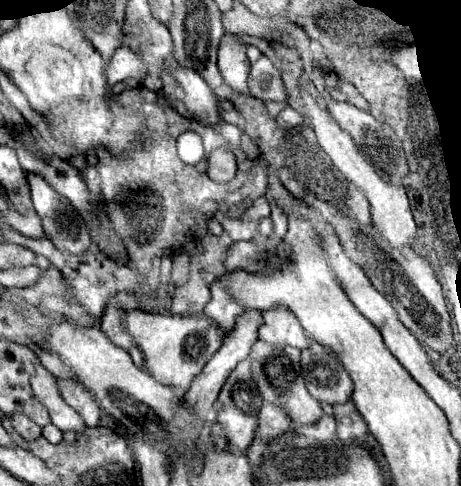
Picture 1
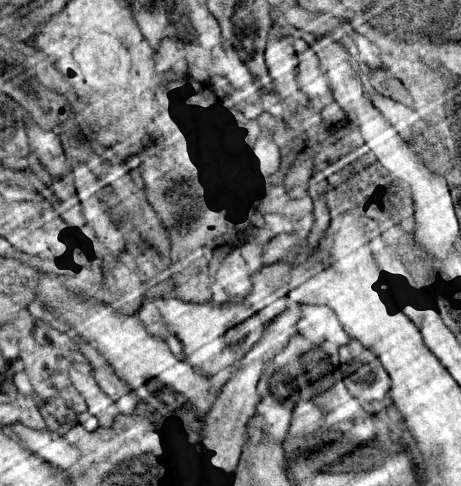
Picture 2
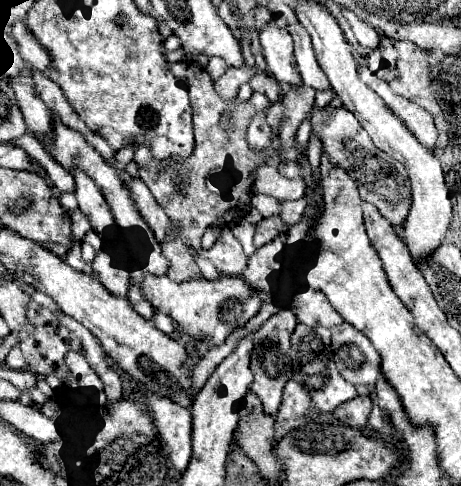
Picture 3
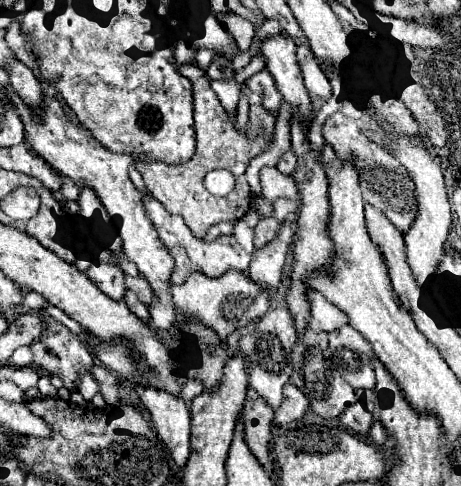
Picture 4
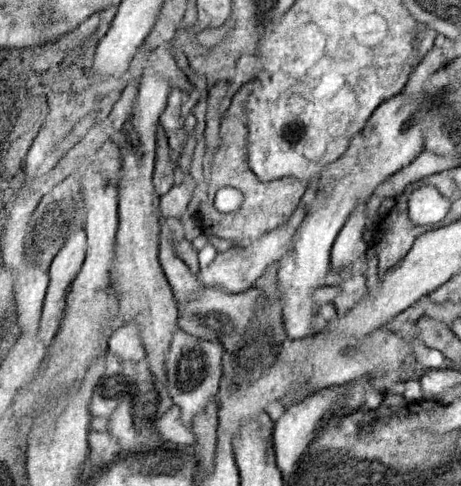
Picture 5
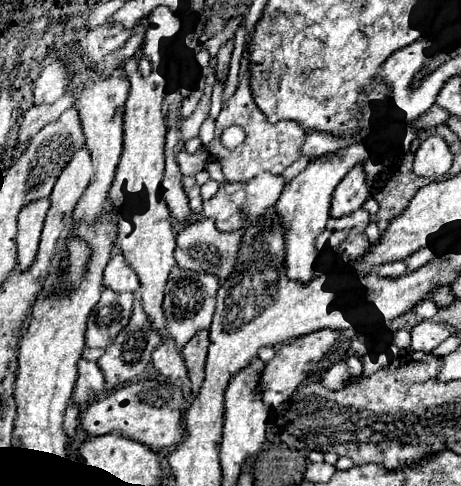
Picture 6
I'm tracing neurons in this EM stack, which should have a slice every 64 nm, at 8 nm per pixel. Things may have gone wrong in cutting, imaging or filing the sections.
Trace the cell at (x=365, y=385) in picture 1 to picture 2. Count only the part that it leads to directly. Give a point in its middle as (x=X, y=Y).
(x=448, y=427)

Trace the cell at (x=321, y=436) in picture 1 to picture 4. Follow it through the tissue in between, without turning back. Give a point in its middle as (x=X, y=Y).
(x=358, y=419)

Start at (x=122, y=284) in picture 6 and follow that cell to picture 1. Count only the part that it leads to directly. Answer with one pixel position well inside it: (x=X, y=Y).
(x=282, y=328)

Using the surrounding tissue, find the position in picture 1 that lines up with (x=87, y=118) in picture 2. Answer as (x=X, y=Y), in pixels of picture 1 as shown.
(x=42, y=131)

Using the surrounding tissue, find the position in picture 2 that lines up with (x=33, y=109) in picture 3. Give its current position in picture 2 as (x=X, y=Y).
(x=39, y=131)

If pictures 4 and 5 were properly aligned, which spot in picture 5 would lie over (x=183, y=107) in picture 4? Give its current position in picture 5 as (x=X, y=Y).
(x=259, y=122)

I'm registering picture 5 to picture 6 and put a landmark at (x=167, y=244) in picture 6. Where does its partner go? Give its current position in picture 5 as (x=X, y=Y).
(x=169, y=312)

